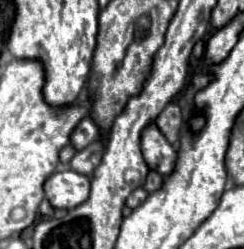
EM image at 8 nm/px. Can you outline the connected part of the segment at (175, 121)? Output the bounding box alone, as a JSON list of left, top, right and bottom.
[156,103,182,143]

